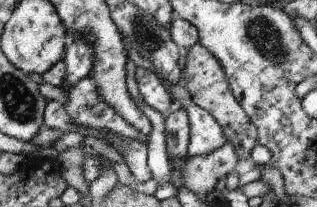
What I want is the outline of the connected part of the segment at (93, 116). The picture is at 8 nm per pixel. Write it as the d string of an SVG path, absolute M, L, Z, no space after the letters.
M90 77L84 78L70 89L64 107L70 119L79 128L107 130L130 139L147 141L147 137L130 126L125 119L122 119L107 105L100 94L97 94Z

